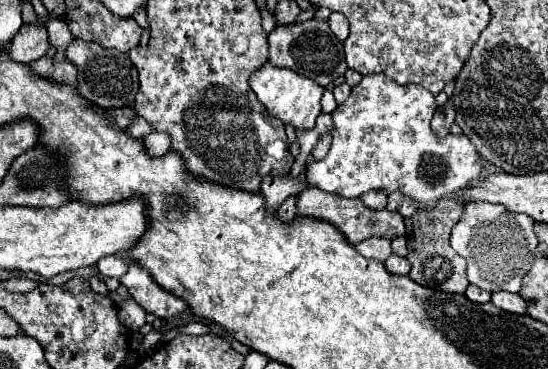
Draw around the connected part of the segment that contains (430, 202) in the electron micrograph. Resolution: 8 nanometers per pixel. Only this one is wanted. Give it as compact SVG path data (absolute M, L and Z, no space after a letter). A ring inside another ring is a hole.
M366 75L356 87L352 87L350 97L332 111L332 147L322 161L314 161L306 167L306 177L310 187L318 187L326 193L356 199L366 191L400 191L418 203L418 209L432 209L436 203L450 195L466 189L482 177L482 157L476 153L472 141L462 135L448 133L440 137L432 131L430 119L436 111L434 95L420 85L398 85L384 75Z

